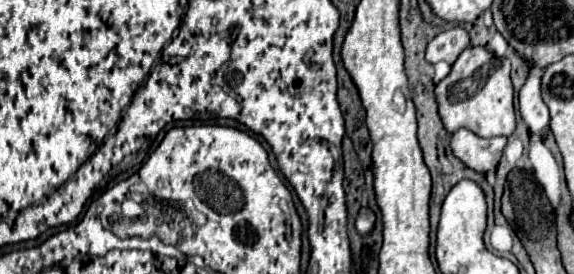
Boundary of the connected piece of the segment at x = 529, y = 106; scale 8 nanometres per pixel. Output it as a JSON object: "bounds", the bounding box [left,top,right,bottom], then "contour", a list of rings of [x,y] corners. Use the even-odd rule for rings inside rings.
{"bounds":[518,72,548,134],"contour":[[[530,72],[526,78],[526,84],[522,86],[518,100],[520,100],[520,114],[526,122],[526,126],[536,132],[542,134],[548,128],[548,108],[540,96],[540,78],[538,72]]]}

